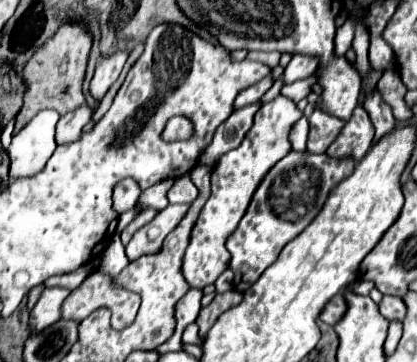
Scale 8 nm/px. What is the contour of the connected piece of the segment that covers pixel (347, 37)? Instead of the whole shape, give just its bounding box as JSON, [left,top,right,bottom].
[335,19,355,55]

